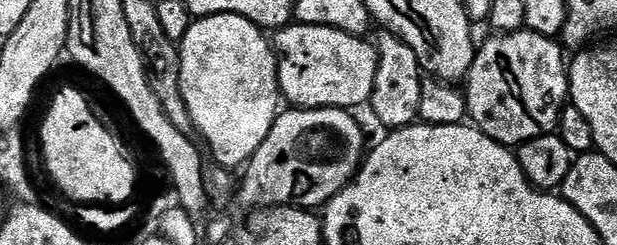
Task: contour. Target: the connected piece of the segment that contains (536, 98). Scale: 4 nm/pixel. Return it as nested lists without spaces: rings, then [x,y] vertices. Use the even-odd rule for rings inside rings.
[[[526,30],[522,32],[509,32],[506,34],[495,34],[492,35],[492,40],[487,40],[478,45],[475,61],[473,66],[469,70],[465,81],[465,95],[467,98],[467,115],[470,123],[474,127],[478,128],[480,132],[485,133],[489,138],[493,138],[498,144],[506,144],[508,146],[518,146],[529,142],[533,138],[538,136],[550,136],[559,127],[559,119],[563,113],[564,108],[568,107],[569,104],[569,64],[565,59],[563,61],[563,52],[559,49],[560,41],[558,39],[542,36],[536,32],[528,32]]]

